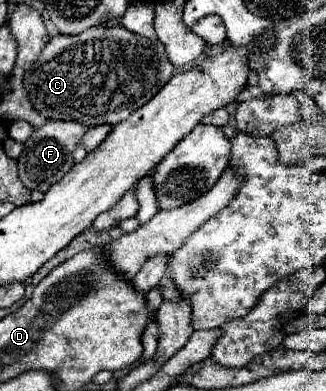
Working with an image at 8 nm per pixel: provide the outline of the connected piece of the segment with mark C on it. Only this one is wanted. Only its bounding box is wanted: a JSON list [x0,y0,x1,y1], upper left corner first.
[24,27,174,127]

